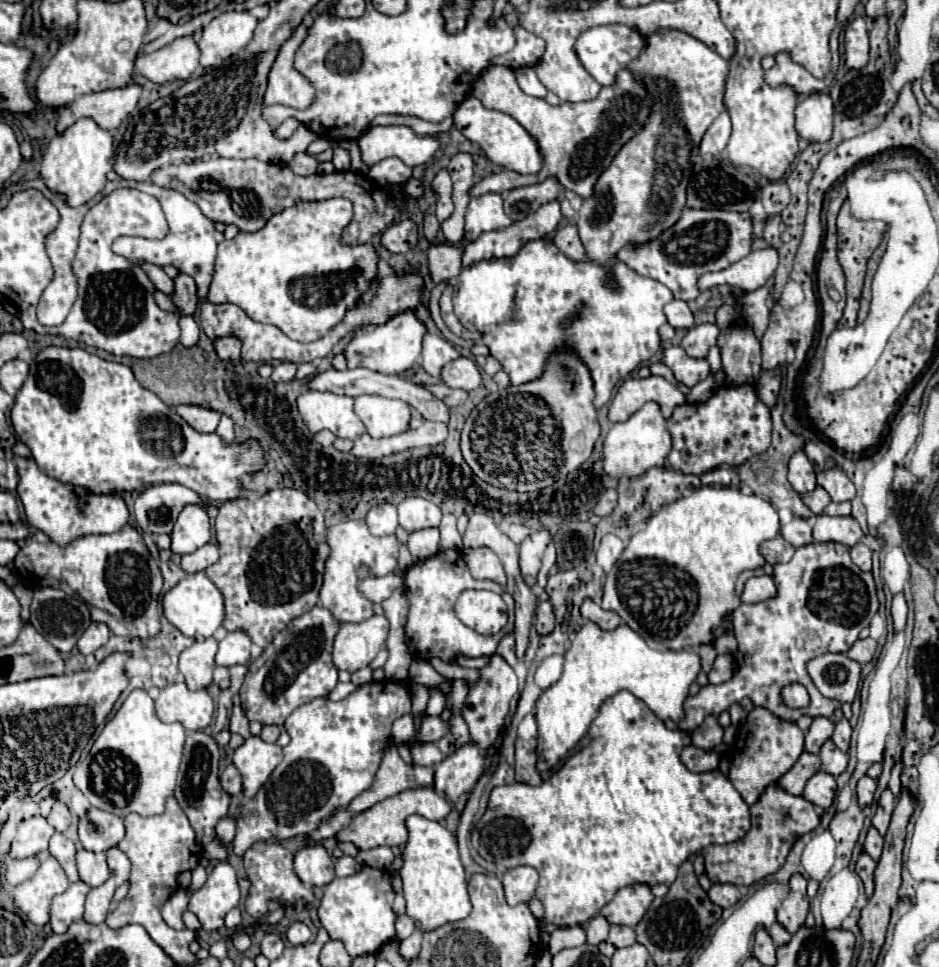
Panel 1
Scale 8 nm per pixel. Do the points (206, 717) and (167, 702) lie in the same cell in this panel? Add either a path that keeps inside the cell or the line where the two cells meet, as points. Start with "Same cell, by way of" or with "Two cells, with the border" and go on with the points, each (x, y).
Same cell, by way of (188, 704)

